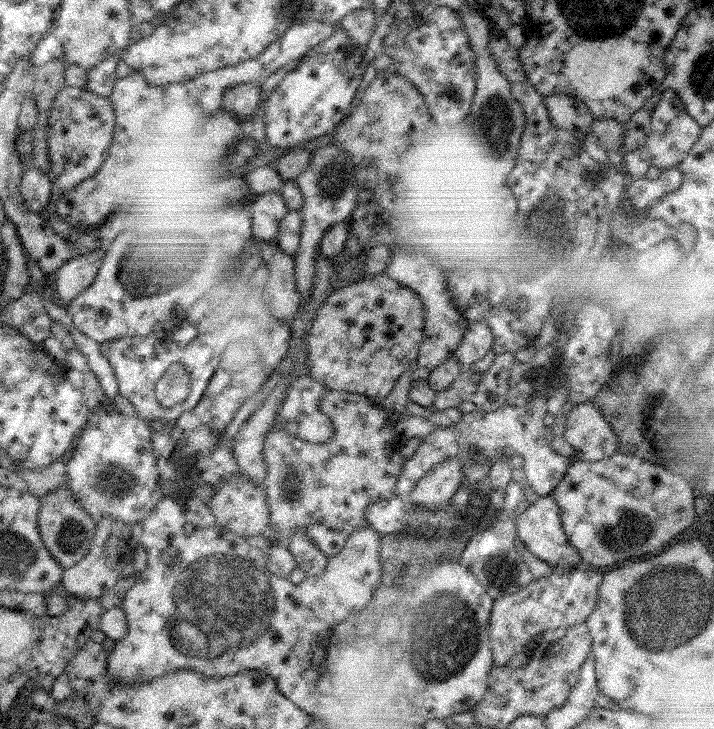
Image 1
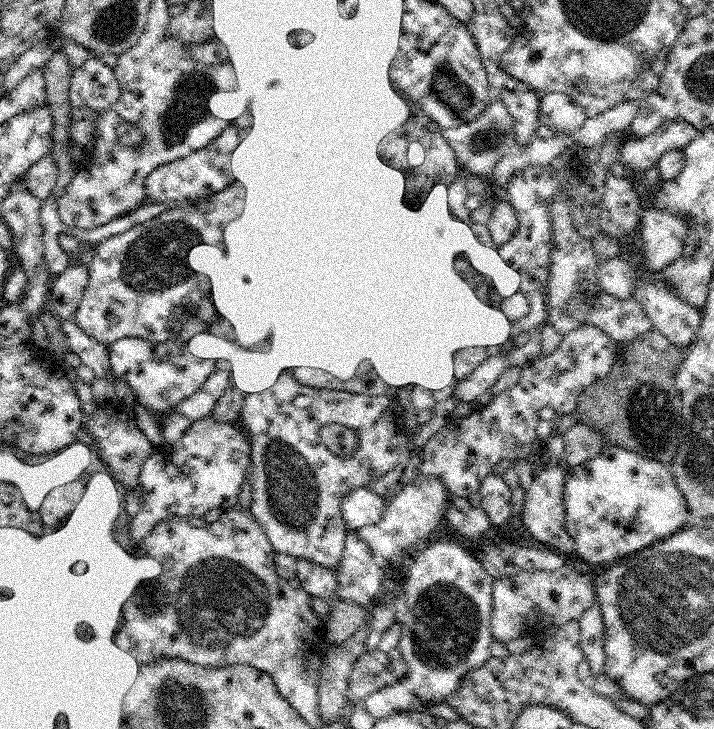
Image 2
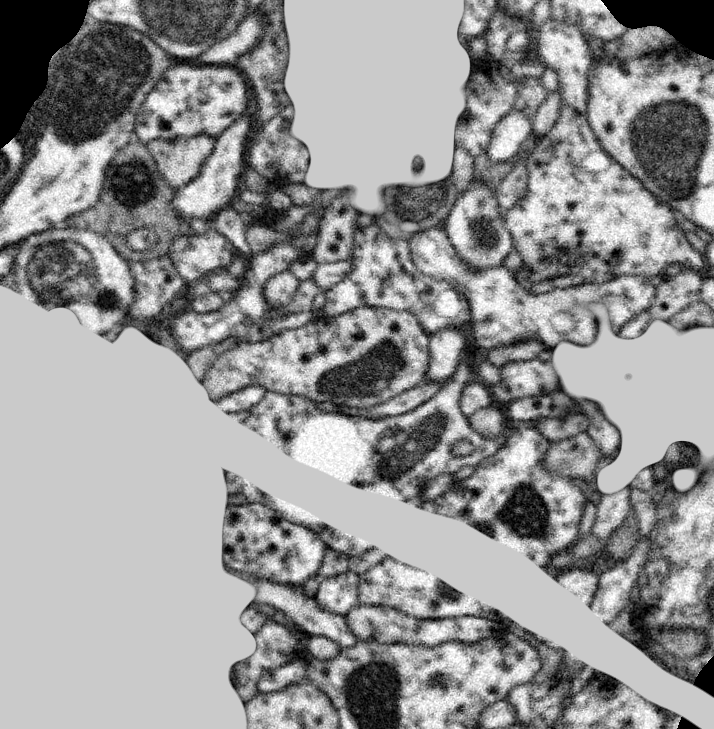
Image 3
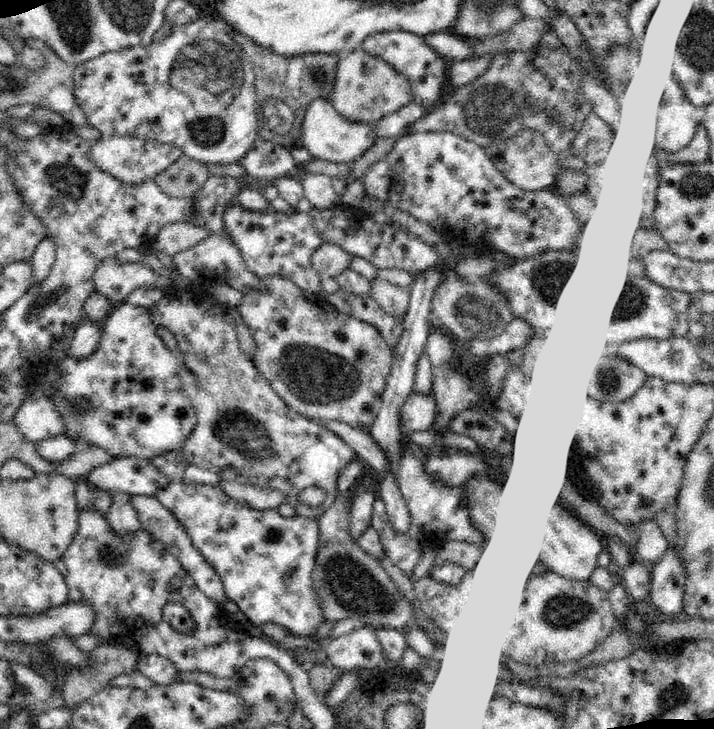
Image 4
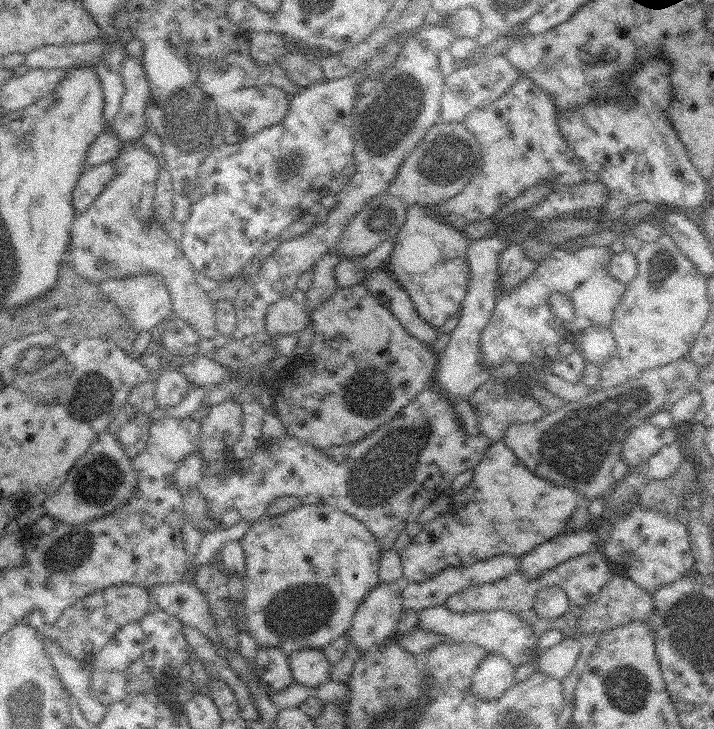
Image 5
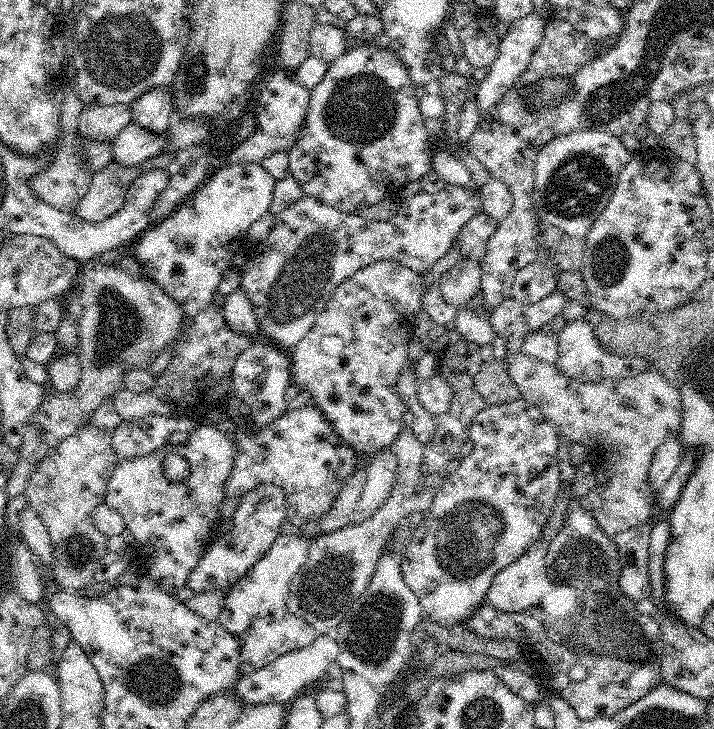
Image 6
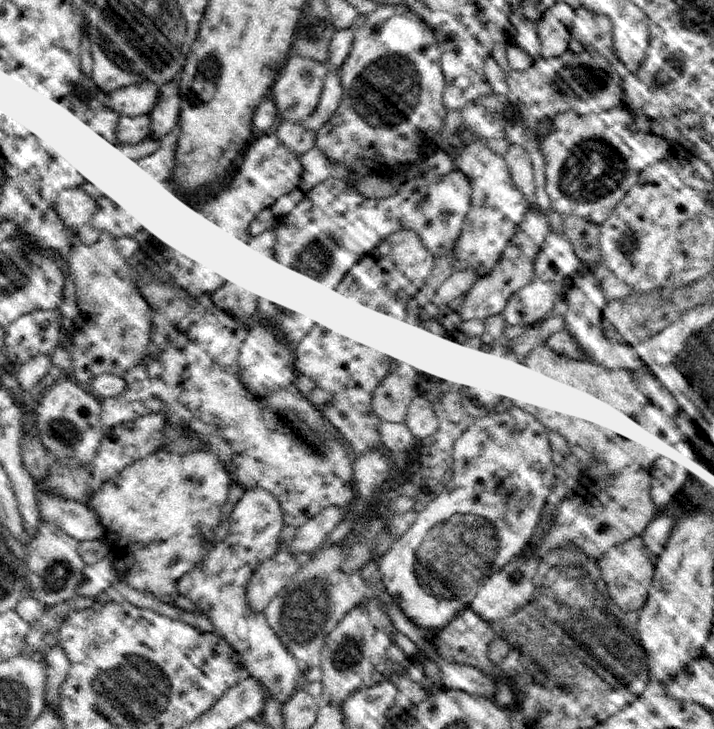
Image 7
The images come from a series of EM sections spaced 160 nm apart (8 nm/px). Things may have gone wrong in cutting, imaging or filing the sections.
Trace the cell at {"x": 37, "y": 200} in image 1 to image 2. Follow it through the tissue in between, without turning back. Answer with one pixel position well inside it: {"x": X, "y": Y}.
{"x": 42, "y": 177}

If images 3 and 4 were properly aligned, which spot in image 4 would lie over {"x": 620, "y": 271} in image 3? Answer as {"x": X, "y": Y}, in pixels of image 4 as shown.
{"x": 592, "y": 525}

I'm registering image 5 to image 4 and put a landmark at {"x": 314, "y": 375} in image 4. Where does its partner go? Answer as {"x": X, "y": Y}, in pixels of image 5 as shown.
{"x": 364, "y": 390}

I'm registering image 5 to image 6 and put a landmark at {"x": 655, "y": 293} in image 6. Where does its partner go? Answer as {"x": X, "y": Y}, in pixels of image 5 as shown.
{"x": 50, "y": 363}

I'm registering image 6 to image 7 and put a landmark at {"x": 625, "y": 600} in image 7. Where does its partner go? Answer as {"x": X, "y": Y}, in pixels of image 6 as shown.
{"x": 636, "y": 586}

